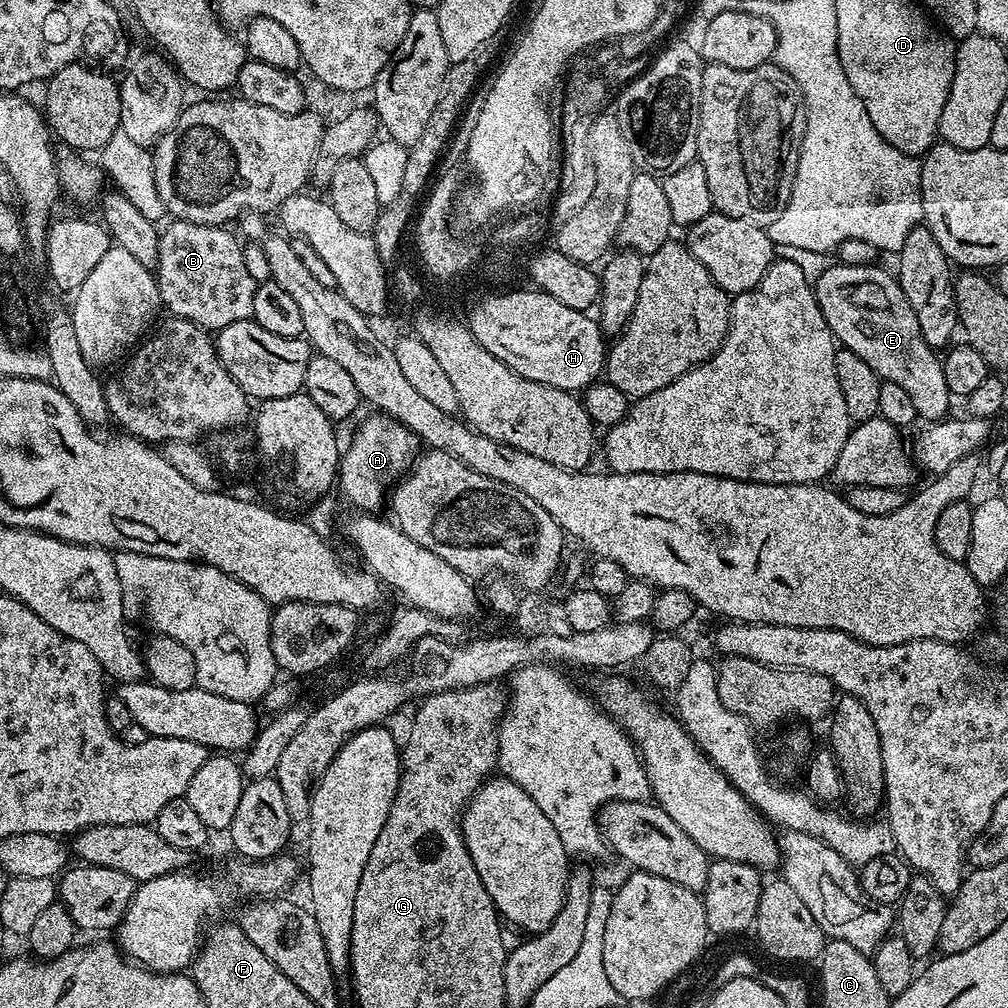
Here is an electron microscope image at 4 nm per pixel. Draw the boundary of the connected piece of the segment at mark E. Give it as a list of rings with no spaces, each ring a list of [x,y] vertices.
[[[833,263],[833,268],[828,268],[820,277],[815,277],[814,291],[816,301],[822,310],[822,314],[826,318],[826,322],[830,326],[832,335],[836,337],[840,348],[849,348],[854,354],[858,354],[858,358],[862,358],[862,362],[866,362],[866,366],[870,366],[870,370],[874,370],[881,381],[889,380],[890,382],[898,382],[898,386],[902,386],[902,390],[906,390],[906,394],[910,394],[910,398],[914,398],[914,406],[916,407],[916,415],[921,421],[935,422],[941,418],[947,417],[948,403],[954,400],[951,392],[946,386],[946,374],[944,373],[944,365],[941,357],[932,349],[932,347],[922,338],[922,330],[918,326],[918,318],[914,314],[914,310],[910,310],[910,302],[906,302],[906,294],[902,294],[902,286],[899,279],[895,275],[892,276],[886,269],[880,268],[876,264],[867,264],[866,266],[850,266],[849,264]]]

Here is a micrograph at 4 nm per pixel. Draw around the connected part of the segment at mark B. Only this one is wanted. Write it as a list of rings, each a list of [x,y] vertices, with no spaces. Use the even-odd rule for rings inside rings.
[[[177,219],[171,223],[168,229],[160,232],[158,262],[154,269],[161,305],[169,308],[172,316],[181,316],[183,320],[194,322],[212,334],[230,326],[230,322],[252,319],[257,283],[246,270],[243,247],[237,233],[227,232],[229,229],[219,224],[199,224]]]

